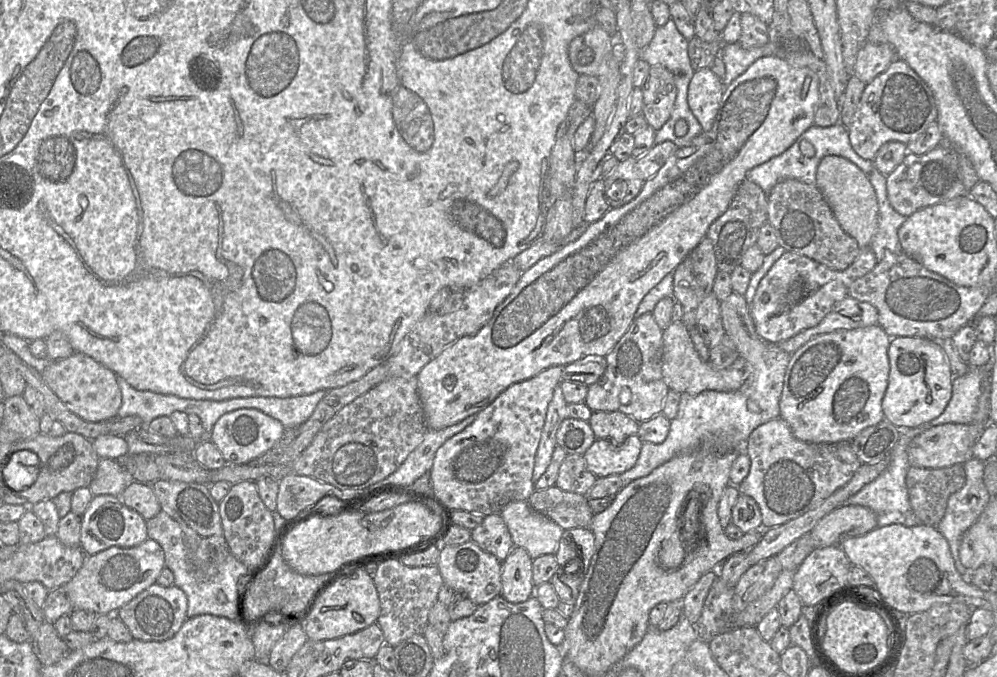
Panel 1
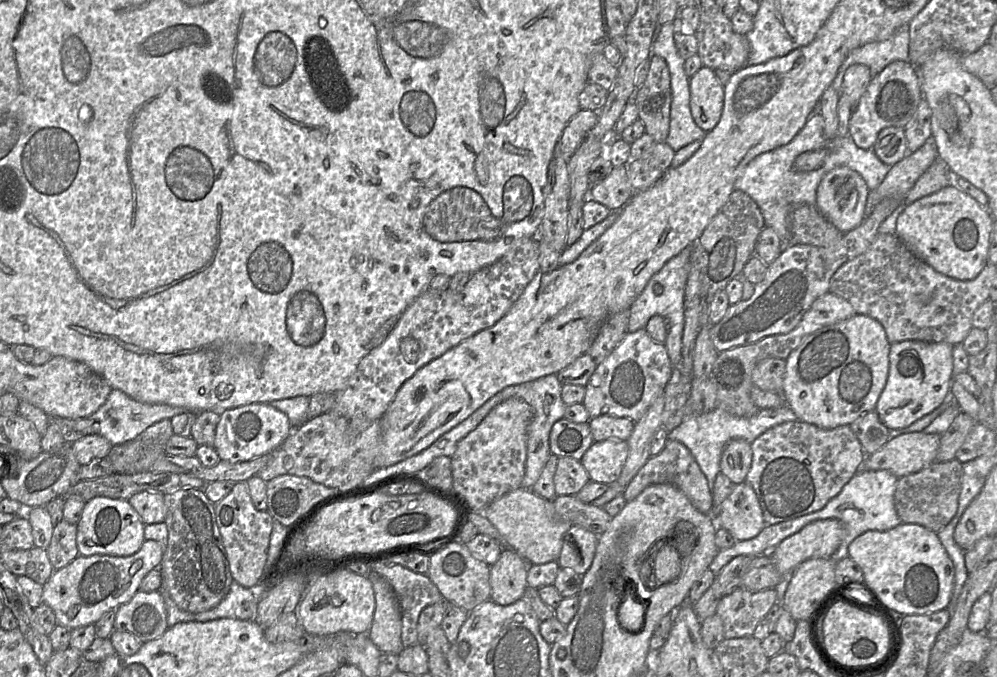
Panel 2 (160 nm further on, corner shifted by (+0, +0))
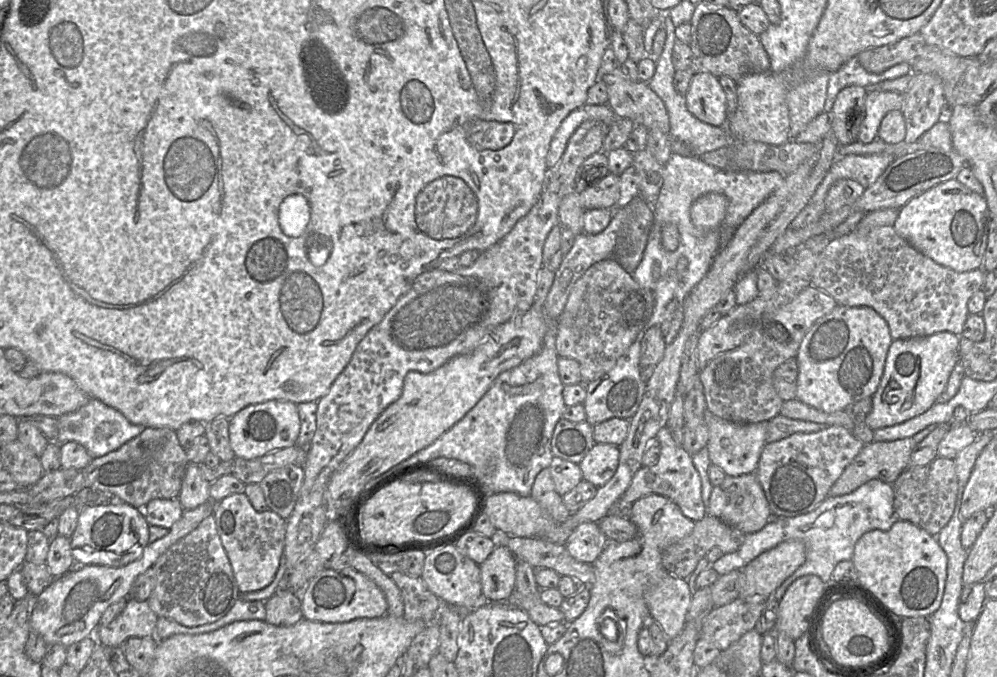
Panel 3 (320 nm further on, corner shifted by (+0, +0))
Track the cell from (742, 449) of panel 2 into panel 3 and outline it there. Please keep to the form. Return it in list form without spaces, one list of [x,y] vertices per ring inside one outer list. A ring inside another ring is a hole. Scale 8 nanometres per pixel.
[[[708,409],[704,414],[704,423],[709,430],[707,443],[711,464],[720,467],[727,476],[740,476],[755,473],[764,446],[769,421],[758,423],[734,423],[713,415]]]

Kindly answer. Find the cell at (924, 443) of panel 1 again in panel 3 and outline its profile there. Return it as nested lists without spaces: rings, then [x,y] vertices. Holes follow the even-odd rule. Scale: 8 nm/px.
[[[912,437],[886,442],[872,442],[865,444],[860,453],[844,469],[841,476],[829,491],[829,497],[842,496],[856,490],[872,479],[879,479],[885,483],[893,484],[895,480],[908,468],[912,451],[916,443]]]

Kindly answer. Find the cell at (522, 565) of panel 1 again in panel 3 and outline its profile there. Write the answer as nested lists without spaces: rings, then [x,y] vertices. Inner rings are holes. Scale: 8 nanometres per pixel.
[[[496,545],[489,557],[479,565],[482,593],[488,601],[506,602],[515,591],[517,563],[518,559],[505,545]]]

